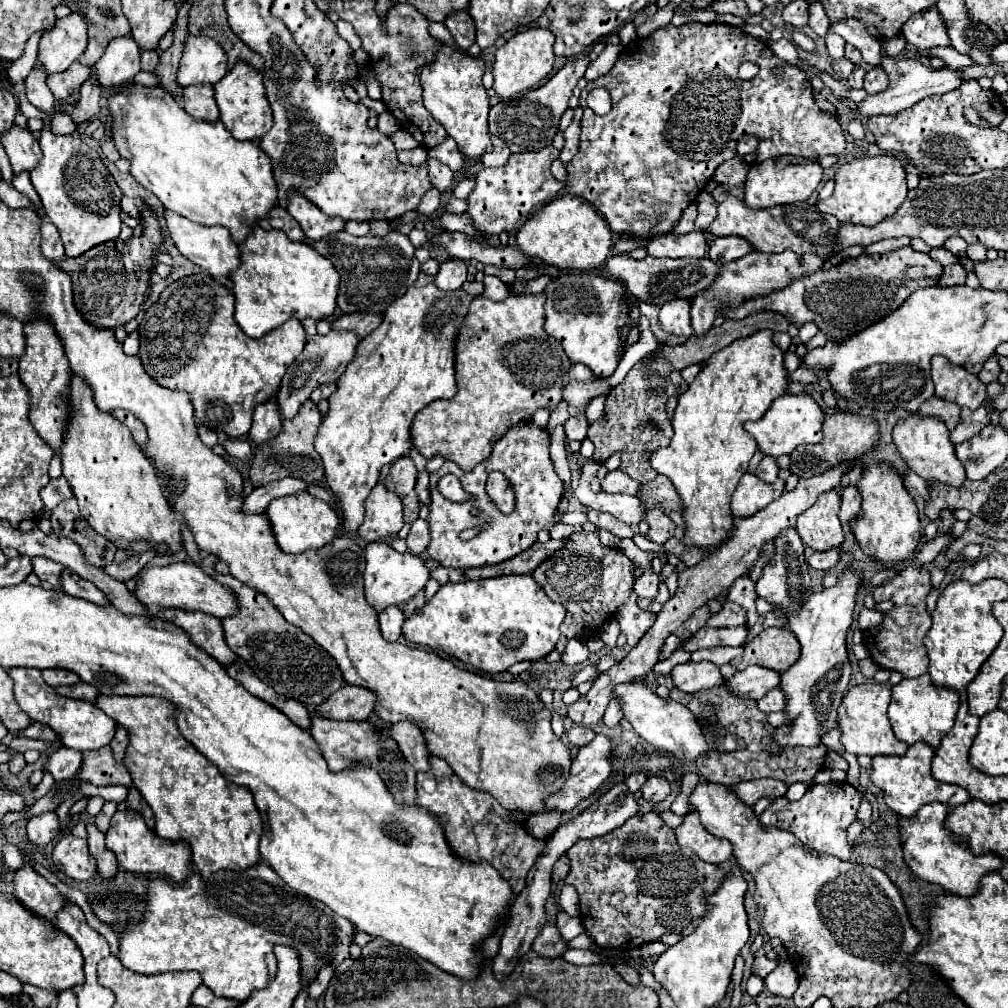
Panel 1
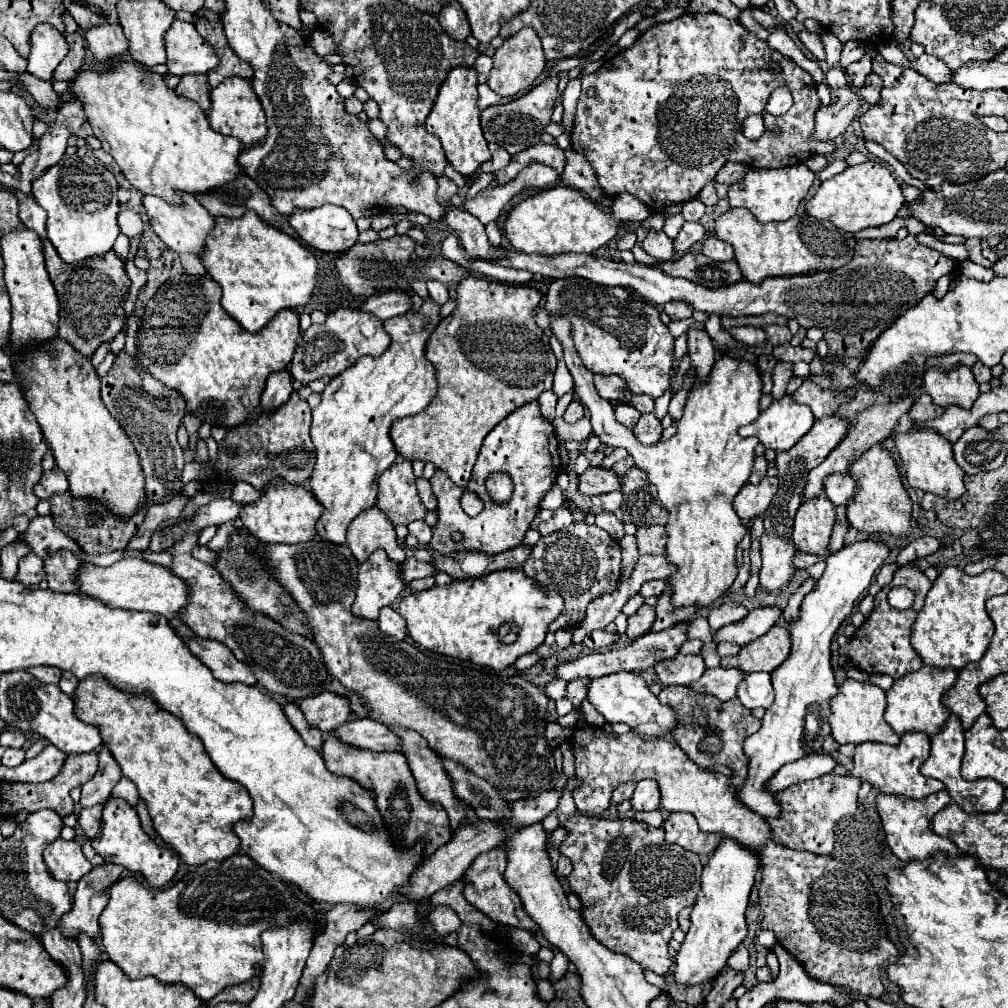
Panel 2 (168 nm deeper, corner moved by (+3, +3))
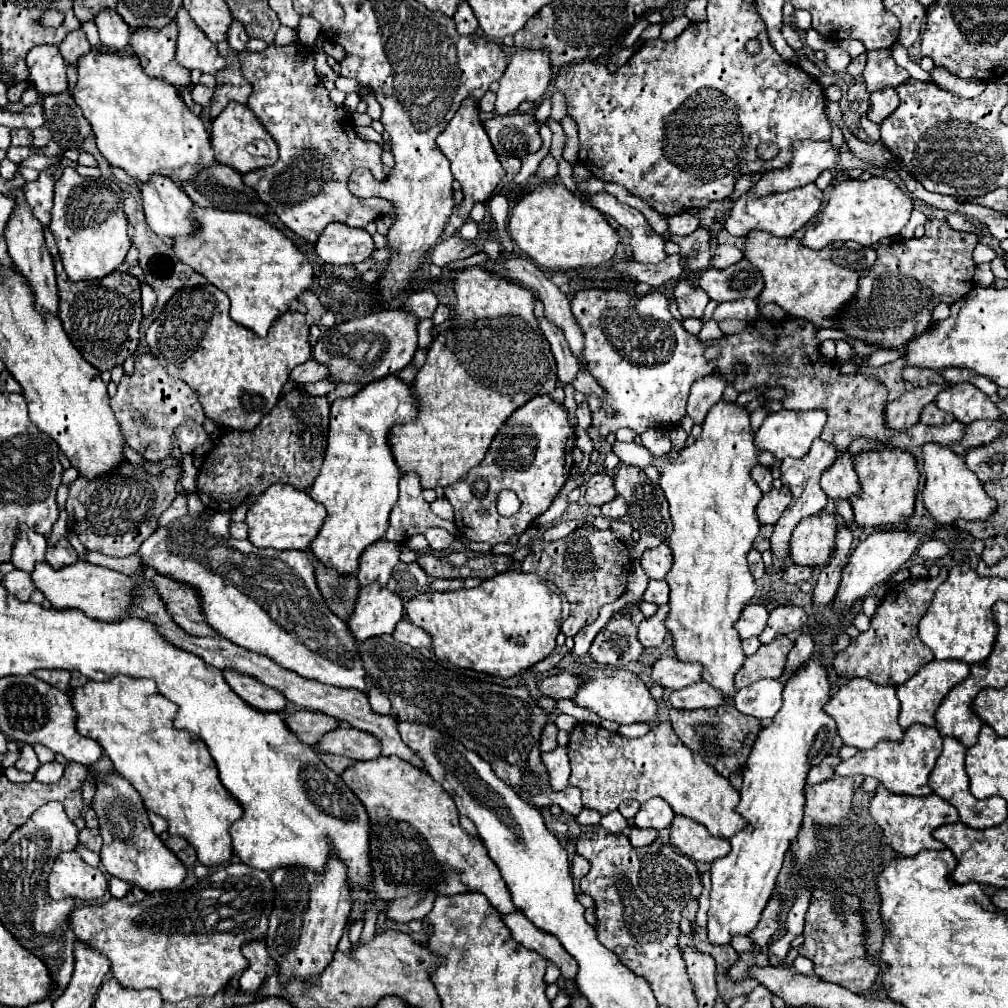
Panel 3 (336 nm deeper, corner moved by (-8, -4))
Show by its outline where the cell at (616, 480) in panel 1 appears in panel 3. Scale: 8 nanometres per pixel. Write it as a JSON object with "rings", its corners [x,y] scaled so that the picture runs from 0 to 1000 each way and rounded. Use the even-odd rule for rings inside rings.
{"rings":[[[591,469],[583,475],[581,479],[581,497],[585,501],[599,501],[603,497],[607,497],[611,493],[611,485],[609,485],[609,475],[601,469]]]}

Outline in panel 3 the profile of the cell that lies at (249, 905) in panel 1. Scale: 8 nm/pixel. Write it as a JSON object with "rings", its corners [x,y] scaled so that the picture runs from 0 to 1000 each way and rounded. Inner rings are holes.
{"rings":[[[232,854],[206,866],[188,882],[163,884],[159,888],[145,888],[137,894],[131,886],[121,892],[111,890],[105,896],[77,900],[69,908],[69,918],[77,932],[101,943],[109,951],[111,967],[125,981],[157,981],[161,991],[177,995],[187,989],[212,989],[226,979],[232,967],[246,961],[240,947],[240,938],[262,932],[266,928],[266,910],[272,902],[272,878],[268,866]]]}

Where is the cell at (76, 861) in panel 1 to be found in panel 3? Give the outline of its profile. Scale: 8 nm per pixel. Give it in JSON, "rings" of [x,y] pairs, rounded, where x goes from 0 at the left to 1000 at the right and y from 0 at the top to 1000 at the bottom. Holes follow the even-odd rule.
{"rings":[[[75,844],[60,846],[48,870],[48,886],[52,892],[73,890],[81,894],[103,888],[107,874],[97,860],[87,858]]]}

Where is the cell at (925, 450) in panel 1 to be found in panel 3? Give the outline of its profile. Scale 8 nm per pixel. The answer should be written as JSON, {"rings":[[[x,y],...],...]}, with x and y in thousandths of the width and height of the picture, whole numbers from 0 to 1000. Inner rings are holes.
{"rings":[[[919,439],[915,441],[915,453],[917,453],[917,467],[919,467],[919,483],[915,489],[917,501],[931,519],[942,521],[948,515],[958,515],[958,517],[978,515],[984,509],[984,505],[988,505],[988,497],[978,491],[974,479],[958,463],[954,451],[946,449],[942,443]]]}

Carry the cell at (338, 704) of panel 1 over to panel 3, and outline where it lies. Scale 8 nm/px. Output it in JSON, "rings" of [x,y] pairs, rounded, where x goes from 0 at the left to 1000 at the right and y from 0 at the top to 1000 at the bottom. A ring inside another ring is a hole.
{"rings":[[[298,703],[292,709],[284,711],[284,717],[288,725],[292,725],[296,733],[302,735],[304,739],[313,739],[321,731],[321,727],[337,719],[337,715],[329,709],[317,705],[304,705],[304,703]]]}

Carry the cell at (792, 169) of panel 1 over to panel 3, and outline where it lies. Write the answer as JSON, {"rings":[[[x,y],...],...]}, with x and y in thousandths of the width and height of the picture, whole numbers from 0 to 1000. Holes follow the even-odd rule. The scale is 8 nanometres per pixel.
{"rings":[[[802,182],[802,186],[790,186],[778,191],[764,191],[764,193],[746,193],[738,191],[732,199],[728,199],[722,217],[718,217],[718,225],[724,233],[738,235],[742,229],[762,229],[770,235],[786,235],[794,225],[798,225],[808,211],[815,203],[815,189],[810,182]]]}

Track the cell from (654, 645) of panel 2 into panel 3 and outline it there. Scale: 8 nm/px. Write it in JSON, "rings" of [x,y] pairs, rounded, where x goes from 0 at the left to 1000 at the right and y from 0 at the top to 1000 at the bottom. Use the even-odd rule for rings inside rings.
{"rings":[[[558,666],[556,670],[550,670],[550,672],[542,672],[538,678],[536,678],[536,686],[540,689],[546,689],[548,693],[560,693],[560,691],[567,691],[573,688],[573,684],[579,680],[579,674],[571,668],[563,668],[563,666]]]}

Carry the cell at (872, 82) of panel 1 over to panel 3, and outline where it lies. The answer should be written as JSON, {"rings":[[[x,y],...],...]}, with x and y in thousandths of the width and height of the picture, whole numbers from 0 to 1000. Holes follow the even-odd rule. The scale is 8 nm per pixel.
{"rings":[[[883,86],[873,88],[873,90],[869,90],[869,92],[863,94],[861,116],[867,122],[875,122],[889,106],[891,106],[891,94],[889,94],[889,90],[883,88]]]}

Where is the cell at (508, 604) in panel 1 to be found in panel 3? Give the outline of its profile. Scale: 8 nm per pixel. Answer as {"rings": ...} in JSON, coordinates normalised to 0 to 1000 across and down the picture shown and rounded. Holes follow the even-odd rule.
{"rings":[[[502,566],[478,576],[470,584],[454,584],[448,588],[417,588],[403,598],[403,610],[411,620],[417,620],[429,632],[429,644],[435,654],[504,674],[514,666],[526,664],[530,658],[538,656],[550,646],[556,620],[560,614],[563,614],[563,596],[550,588],[534,570]]]}

